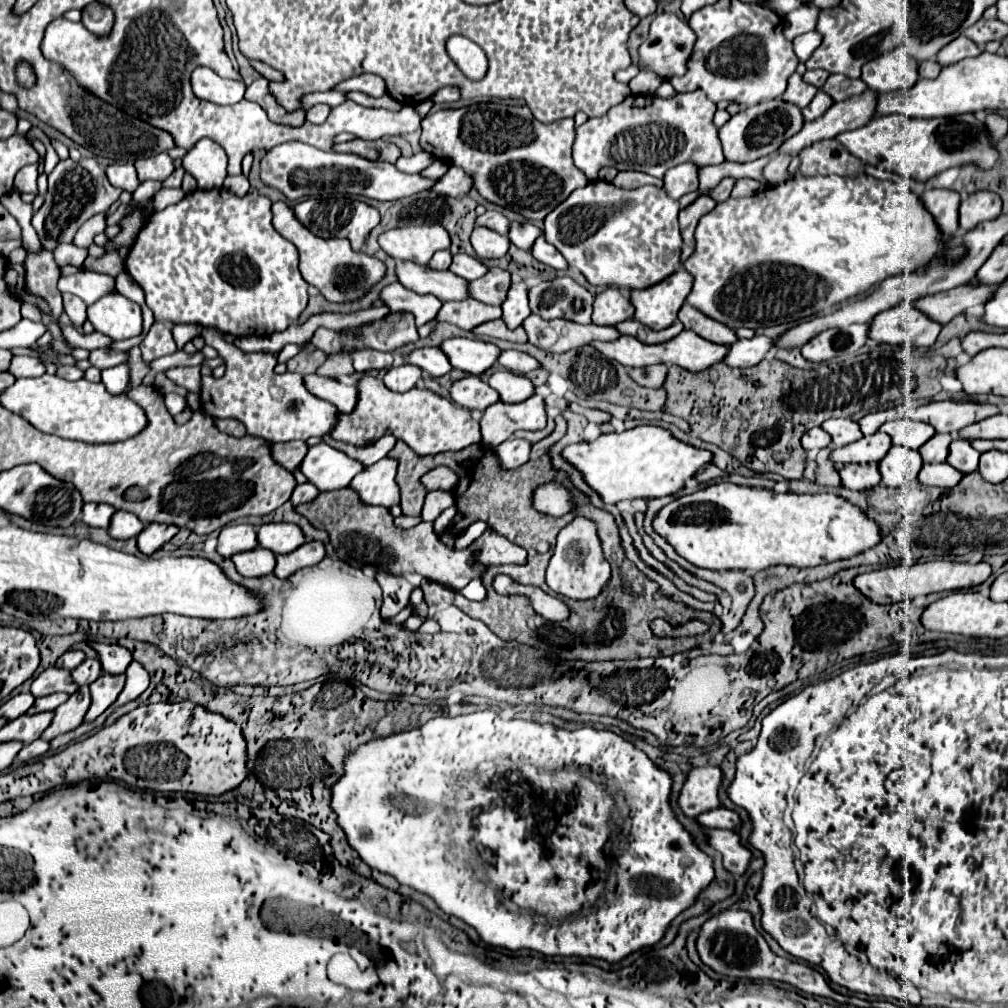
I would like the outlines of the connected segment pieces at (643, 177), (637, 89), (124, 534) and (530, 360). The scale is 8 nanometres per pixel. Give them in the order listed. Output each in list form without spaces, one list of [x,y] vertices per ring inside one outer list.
[[[623,170],[615,176],[615,186],[617,188],[625,188],[625,190],[633,190],[633,188],[641,188],[641,186],[647,186],[647,184],[653,184],[657,188],[663,186],[663,182],[659,178],[653,178],[645,172],[635,172],[635,170]]]
[[[641,72],[629,82],[629,88],[633,94],[653,94],[659,84],[661,84],[661,80],[657,80],[657,76],[653,76],[649,72]]]
[[[115,512],[111,516],[111,524],[109,524],[109,536],[111,538],[119,538],[119,540],[127,540],[137,536],[143,530],[143,522],[137,520],[137,516],[133,516],[131,512]]]
[[[505,350],[505,352],[501,352],[499,364],[503,368],[507,368],[509,372],[515,372],[515,374],[527,374],[531,370],[541,368],[541,364],[531,354],[525,354],[525,352],[519,352],[519,350]]]

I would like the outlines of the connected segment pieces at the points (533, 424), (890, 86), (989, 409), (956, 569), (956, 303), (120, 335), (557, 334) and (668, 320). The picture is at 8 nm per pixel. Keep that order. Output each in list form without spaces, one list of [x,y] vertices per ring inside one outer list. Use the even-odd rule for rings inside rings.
[[[533,394],[531,398],[519,404],[497,402],[485,410],[481,420],[483,446],[495,448],[503,440],[507,440],[515,430],[543,430],[545,424],[545,400],[539,394]]]
[[[895,48],[893,52],[865,64],[861,80],[877,92],[909,90],[919,80],[917,68],[919,64],[907,54],[905,48]]]
[[[929,402],[915,410],[915,420],[933,424],[937,432],[959,432],[961,428],[975,424],[983,418],[999,414],[993,404],[979,402]]]
[[[935,560],[925,564],[913,564],[913,566],[895,566],[895,568],[881,568],[881,572],[867,572],[859,574],[855,578],[855,584],[863,596],[869,596],[877,604],[893,604],[901,602],[901,598],[917,598],[931,592],[943,592],[943,590],[963,590],[977,584],[983,584],[991,576],[991,566],[987,562],[979,564],[959,564],[951,560]],[[901,592],[901,598],[899,598]]]
[[[963,284],[947,292],[923,296],[921,300],[915,300],[913,306],[925,316],[929,316],[931,320],[937,320],[939,324],[947,324],[951,318],[959,316],[969,306],[985,304],[987,298],[989,298],[989,286],[973,288],[973,284]]]
[[[121,294],[99,298],[87,308],[87,320],[93,328],[113,340],[125,340],[141,334],[141,308]]]
[[[537,314],[525,318],[523,328],[529,342],[545,352],[567,352],[571,348],[581,348],[591,340],[617,340],[617,330],[613,326],[597,324],[577,324],[569,320],[543,320]]]
[[[685,268],[675,270],[665,280],[643,288],[631,290],[631,304],[635,308],[633,318],[651,330],[663,330],[677,320],[677,312],[693,286],[693,276]]]

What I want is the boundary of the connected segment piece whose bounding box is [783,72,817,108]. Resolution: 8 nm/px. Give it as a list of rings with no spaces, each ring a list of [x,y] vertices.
[[[795,72],[795,74],[789,78],[789,86],[787,86],[785,94],[783,94],[783,100],[793,102],[793,104],[797,104],[799,108],[805,108],[805,106],[813,100],[815,92],[817,92],[817,88],[813,88],[811,84],[805,84],[805,82],[801,80],[801,76]]]

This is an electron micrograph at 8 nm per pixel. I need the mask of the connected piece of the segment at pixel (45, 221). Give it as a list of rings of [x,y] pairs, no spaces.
[[[81,158],[79,162],[61,160],[55,170],[49,174],[49,190],[45,196],[43,206],[33,214],[33,228],[37,230],[37,236],[41,244],[47,250],[55,250],[63,242],[73,242],[77,230],[85,220],[89,220],[95,214],[105,212],[117,198],[121,190],[111,186],[105,170],[99,166],[95,158]]]

